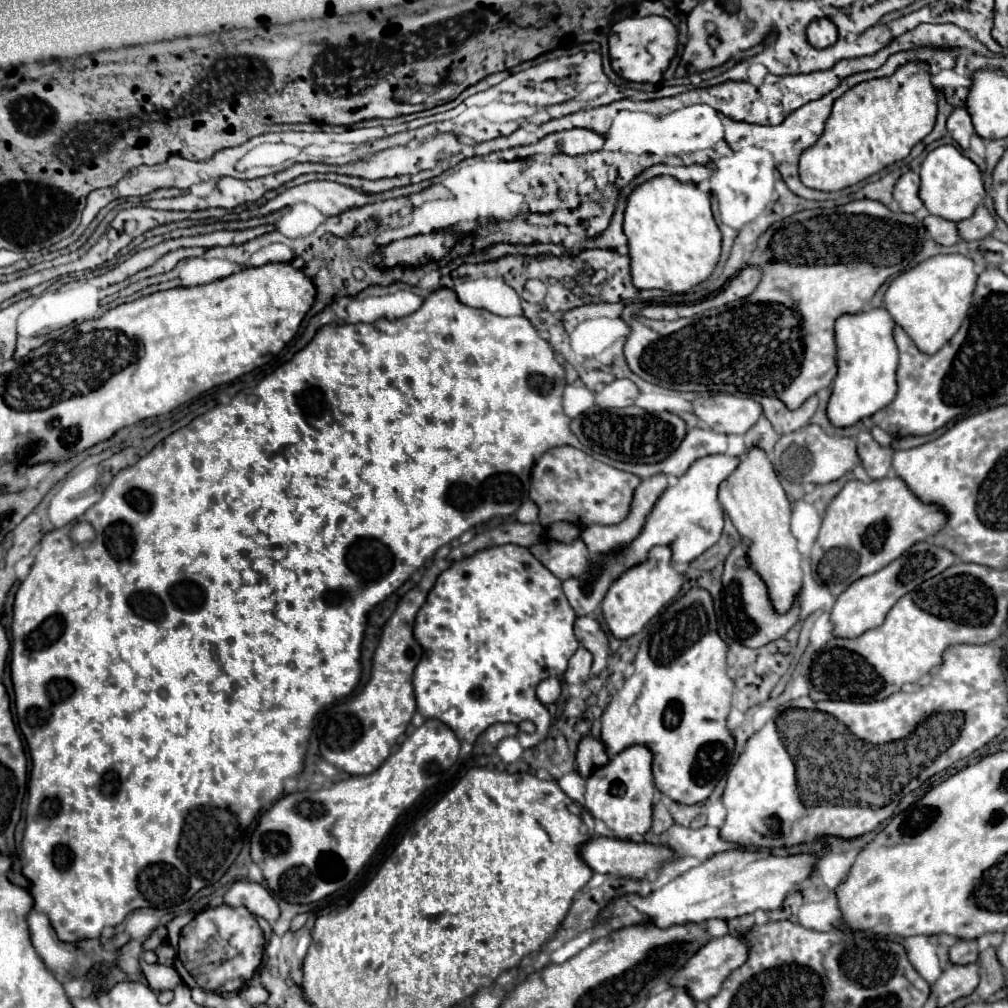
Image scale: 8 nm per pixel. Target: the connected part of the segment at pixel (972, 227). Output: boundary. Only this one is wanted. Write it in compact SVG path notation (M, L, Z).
M978 206L974 210L974 214L968 220L958 222L956 228L958 228L958 236L962 240L980 240L980 238L986 238L992 234L992 230L996 228L996 222L984 206Z

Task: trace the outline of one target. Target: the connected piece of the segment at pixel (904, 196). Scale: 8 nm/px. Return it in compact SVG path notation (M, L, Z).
M908 170L894 184L892 196L898 202L898 206L900 206L902 212L914 214L914 212L918 212L922 208L922 200L918 198L918 182L920 182L918 174L912 172L912 170Z

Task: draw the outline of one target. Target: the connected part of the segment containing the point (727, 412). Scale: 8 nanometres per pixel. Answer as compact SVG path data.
M732 394L698 396L692 400L692 412L704 420L710 430L720 434L746 434L762 416L758 402Z

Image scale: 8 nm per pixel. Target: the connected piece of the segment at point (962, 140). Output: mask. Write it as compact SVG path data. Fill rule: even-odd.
M954 108L954 112L946 120L946 128L952 134L952 138L960 144L962 150L968 150L970 136L974 134L974 126L970 122L970 114L966 108Z

